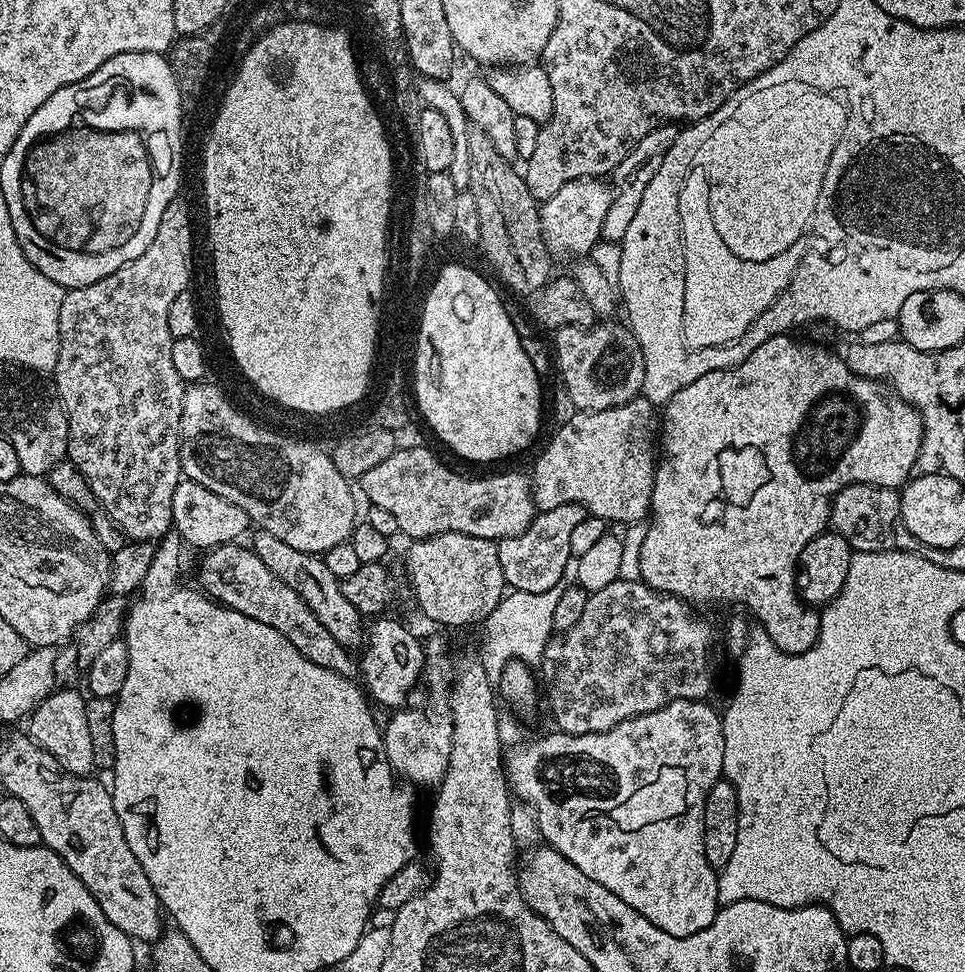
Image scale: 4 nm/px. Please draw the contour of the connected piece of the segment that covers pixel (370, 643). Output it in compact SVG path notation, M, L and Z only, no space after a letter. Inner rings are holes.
M376 618L367 625L366 643L358 656L358 672L364 675L363 687L367 695L377 705L388 708L387 710L399 710L409 703L412 691L416 683L421 683L426 672L426 648L420 640L404 624L396 620L384 620L388 618Z

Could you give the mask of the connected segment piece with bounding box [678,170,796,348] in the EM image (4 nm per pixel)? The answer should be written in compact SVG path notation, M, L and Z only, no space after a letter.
M693 170L684 179L678 214L680 239L684 241L684 345L717 348L732 344L742 338L748 327L791 284L796 274L793 261L784 256L748 260L732 253L730 246L722 242L722 234L712 217L707 171Z

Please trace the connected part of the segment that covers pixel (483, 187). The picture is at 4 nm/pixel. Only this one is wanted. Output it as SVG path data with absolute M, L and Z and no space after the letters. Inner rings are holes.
M473 128L470 134L470 182L467 192L474 196L478 210L480 238L478 248L484 251L497 276L513 293L524 296L524 284L548 284L553 277L551 253L544 246L540 230L540 209L530 194L523 175L514 169L513 161L498 154L494 142Z

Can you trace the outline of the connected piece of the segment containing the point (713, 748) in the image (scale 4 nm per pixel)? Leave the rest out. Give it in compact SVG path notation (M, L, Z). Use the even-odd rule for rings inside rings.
M675 700L666 706L662 706L653 712L638 714L626 722L620 722L605 732L598 734L582 734L571 736L559 730L552 730L549 736L536 740L533 744L527 742L513 747L506 756L506 771L508 773L508 786L517 801L527 804L531 808L540 831L540 840L558 854L562 854L586 878L594 878L594 882L602 882L610 894L618 894L626 906L638 910L646 922L654 922L658 930L666 930L666 934L674 934L678 938L686 938L690 934L698 934L698 930L706 930L710 922L714 922L718 909L721 907L718 902L718 886L716 878L717 869L706 862L706 850L702 850L702 834L704 833L704 807L706 806L706 794L710 786L721 779L724 771L724 721L719 711L708 705L704 700Z

